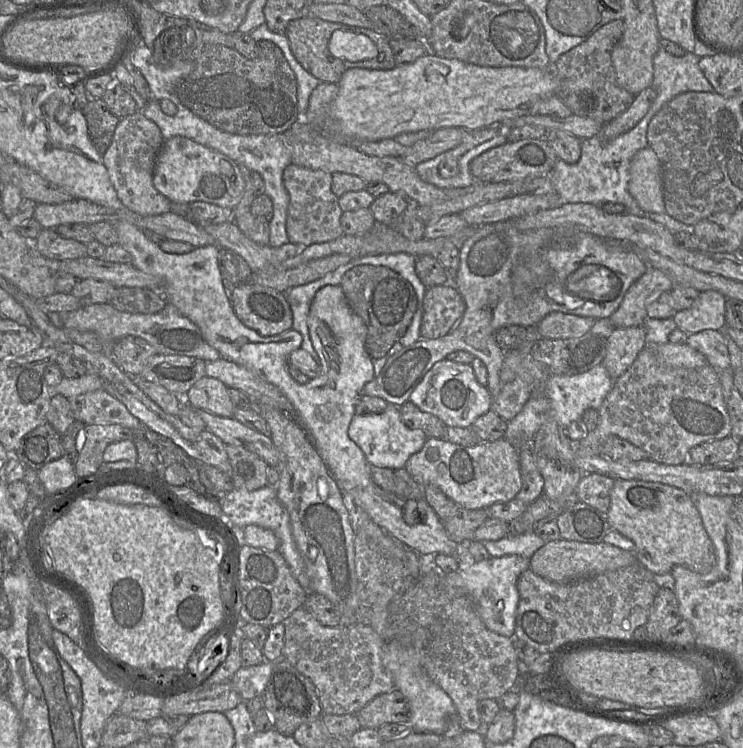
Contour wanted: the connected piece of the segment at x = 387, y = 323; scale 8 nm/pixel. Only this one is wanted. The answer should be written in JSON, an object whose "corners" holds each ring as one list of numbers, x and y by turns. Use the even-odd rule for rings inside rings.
{"corners":[[356,265,342,277,340,287,352,308,367,327,365,347,372,359,384,357,407,332,417,310,418,300,412,285,384,266]]}

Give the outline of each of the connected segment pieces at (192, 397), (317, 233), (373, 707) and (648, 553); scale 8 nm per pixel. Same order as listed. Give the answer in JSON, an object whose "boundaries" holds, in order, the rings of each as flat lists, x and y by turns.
{"boundaries":[[[204,376,195,382,184,396,184,401,194,409,230,418,236,409,228,387,220,380]],[[290,164,284,169,283,183,289,195,286,219,289,242,309,246,335,240,344,234,340,224,343,211,339,197,331,190,332,174]],[[398,689,381,694,356,713,361,728,378,729,390,723,407,724,410,707,406,697]],[[615,478,610,493,610,507,606,514,611,529,633,541,638,562,654,574,669,573,676,565,706,574,715,565,714,546,703,526,700,513,691,496,682,489,658,482]]]}

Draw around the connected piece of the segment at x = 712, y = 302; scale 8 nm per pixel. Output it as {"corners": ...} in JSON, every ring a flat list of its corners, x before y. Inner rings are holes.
{"corners":[[703,291,690,308,677,311,672,318,677,327,688,335,710,329,723,331,726,300,717,291]]}

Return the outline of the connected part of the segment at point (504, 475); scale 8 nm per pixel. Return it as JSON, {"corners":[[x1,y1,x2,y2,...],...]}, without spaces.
{"corners":[[427,438,423,448,409,458,405,469,421,485,436,486,466,509,487,509,495,503,509,502,522,486,519,451,506,439,461,446,442,438]]}

